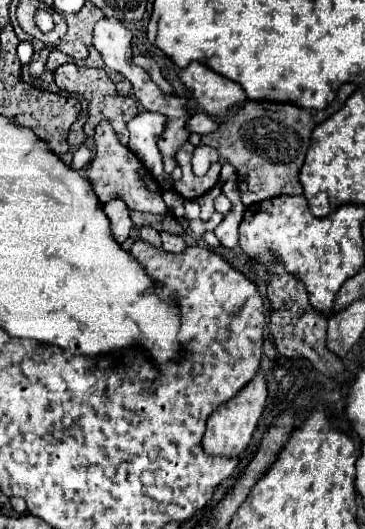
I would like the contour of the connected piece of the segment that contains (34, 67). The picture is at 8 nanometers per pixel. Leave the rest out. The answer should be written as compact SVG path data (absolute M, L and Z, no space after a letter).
M42 49L36 51L30 59L28 65L22 65L22 81L36 87L36 89L44 89L44 91L52 91L52 93L62 93L60 87L54 83L54 73L46 67L46 59L48 59L50 49Z

